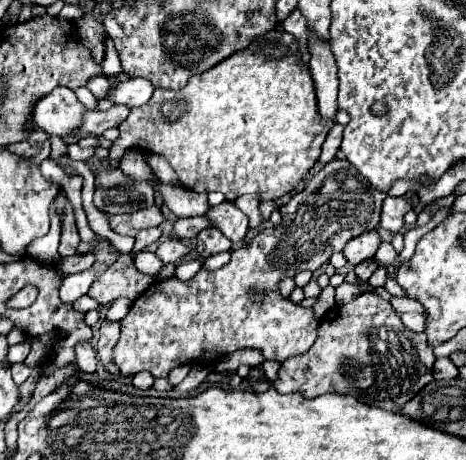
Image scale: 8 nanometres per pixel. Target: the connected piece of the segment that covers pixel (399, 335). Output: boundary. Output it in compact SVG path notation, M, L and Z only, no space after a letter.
M364 293L346 305L338 305L320 321L314 345L306 353L282 363L274 387L280 393L302 393L306 399L326 393L352 395L366 405L400 411L402 405L432 381L434 361L436 357L426 341L426 333L406 329L388 301Z

